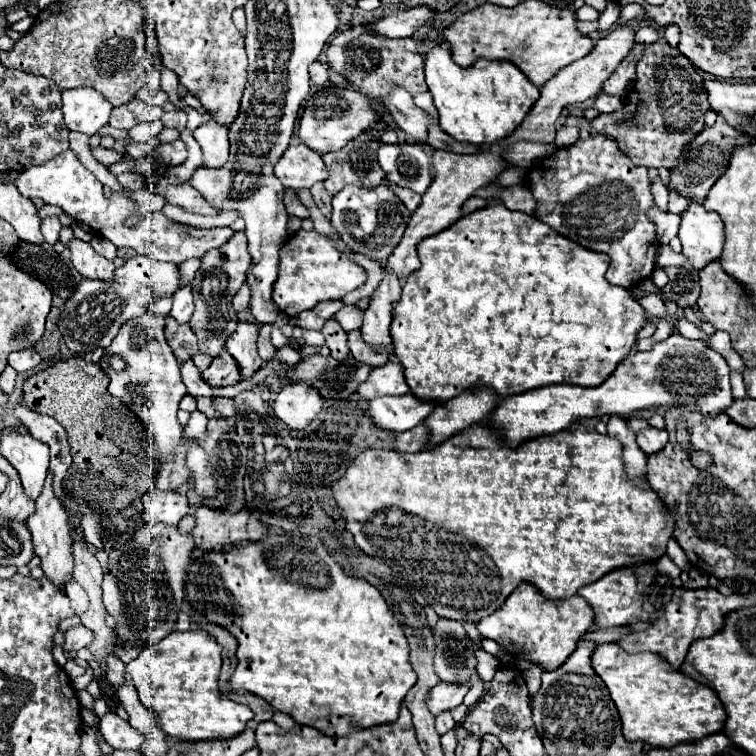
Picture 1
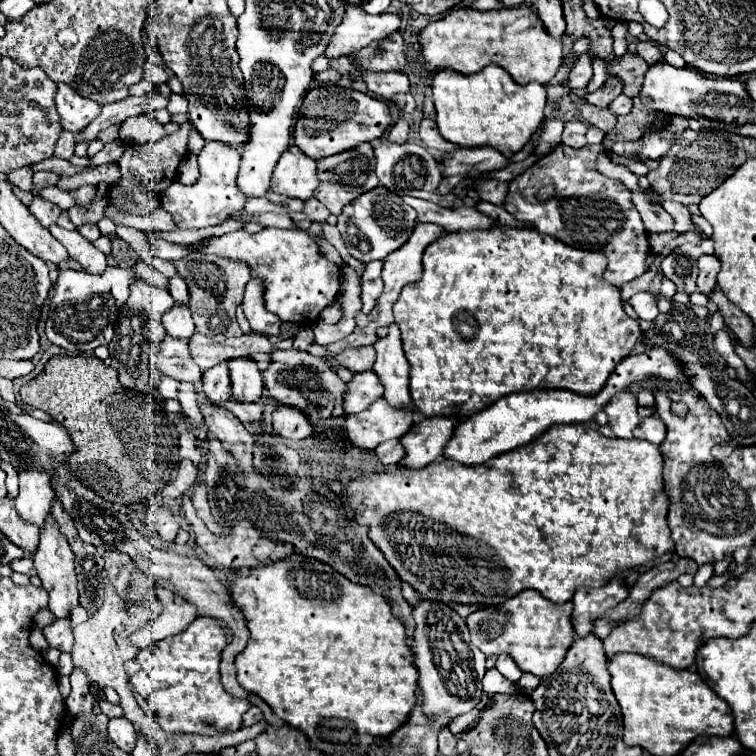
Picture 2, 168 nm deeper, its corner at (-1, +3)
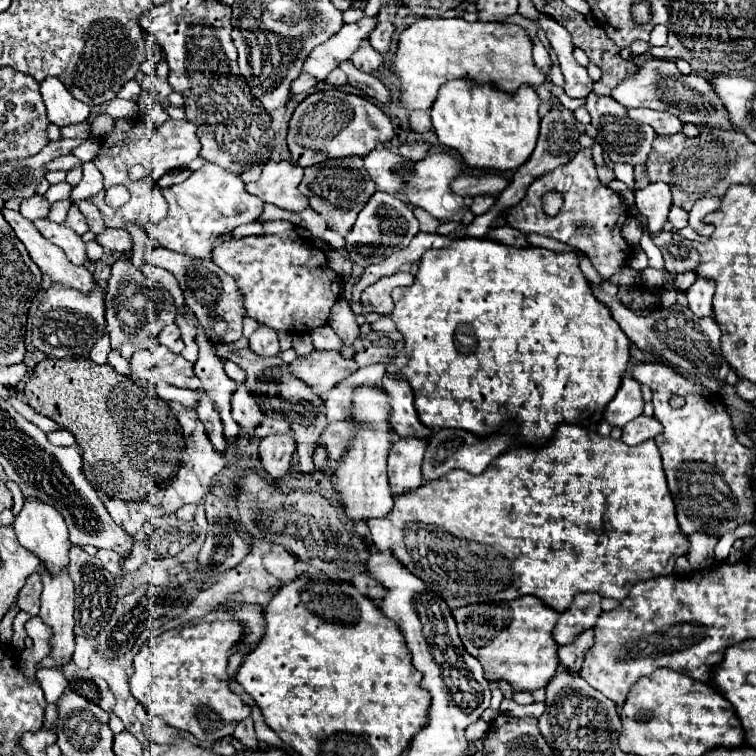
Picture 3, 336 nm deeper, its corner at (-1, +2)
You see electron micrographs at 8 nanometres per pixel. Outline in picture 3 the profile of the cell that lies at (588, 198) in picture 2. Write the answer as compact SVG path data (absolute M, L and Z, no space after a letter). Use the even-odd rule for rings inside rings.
M582 148L570 162L544 174L544 178L536 178L536 182L528 186L528 194L520 200L520 204L508 210L508 224L524 234L536 232L582 250L590 258L598 274L602 278L610 278L620 272L628 260L630 248L620 234L626 216L628 206L622 202L622 196L600 182L596 174L596 164L592 160L592 148ZM548 190L558 190L564 194L564 206L552 218L544 214L540 204L542 194Z

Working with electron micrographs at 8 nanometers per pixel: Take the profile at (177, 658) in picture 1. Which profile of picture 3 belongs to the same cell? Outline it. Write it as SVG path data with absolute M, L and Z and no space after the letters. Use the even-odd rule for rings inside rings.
M236 620L186 622L152 640L134 656L134 674L130 676L132 696L168 726L196 736L200 742L212 742L230 736L236 724L250 716L252 708L228 688L226 664L234 646L242 640L242 624Z

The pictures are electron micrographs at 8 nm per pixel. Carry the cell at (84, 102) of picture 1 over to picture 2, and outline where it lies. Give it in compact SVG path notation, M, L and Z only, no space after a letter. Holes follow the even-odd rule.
M58 83L56 111L60 115L62 129L70 133L80 133L92 119L96 119L96 113L100 113L100 105L92 99L80 97L66 83Z

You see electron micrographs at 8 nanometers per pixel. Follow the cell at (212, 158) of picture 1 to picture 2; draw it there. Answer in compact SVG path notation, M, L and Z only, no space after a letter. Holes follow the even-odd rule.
M210 141L198 155L198 165L200 165L200 177L194 185L182 185L175 180L160 195L161 206L172 215L178 229L204 229L220 225L228 221L234 213L244 211L244 205L248 201L248 197L236 185L240 151L228 149L218 141Z

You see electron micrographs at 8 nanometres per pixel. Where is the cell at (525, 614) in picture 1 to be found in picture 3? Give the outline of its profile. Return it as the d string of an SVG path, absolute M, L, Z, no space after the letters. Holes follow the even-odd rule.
M534 596L516 598L512 602L488 602L478 606L464 606L452 610L460 638L466 650L480 660L486 680L506 680L512 690L536 690L544 688L546 682L556 674L556 650L558 644L552 636L558 612L544 606Z

